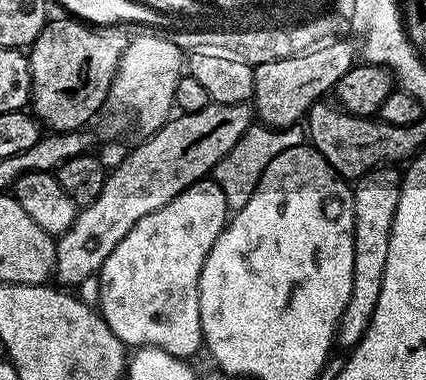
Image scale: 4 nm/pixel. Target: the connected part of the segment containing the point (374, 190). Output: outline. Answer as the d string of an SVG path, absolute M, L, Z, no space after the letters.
M396 166L370 170L352 188L354 202L354 286L350 290L350 302L342 310L340 324L336 328L337 349L351 350L363 338L370 326L374 306L378 306L378 294L382 294L382 278L386 274L386 254L390 250L390 234L394 214L398 210L398 198L404 177Z

